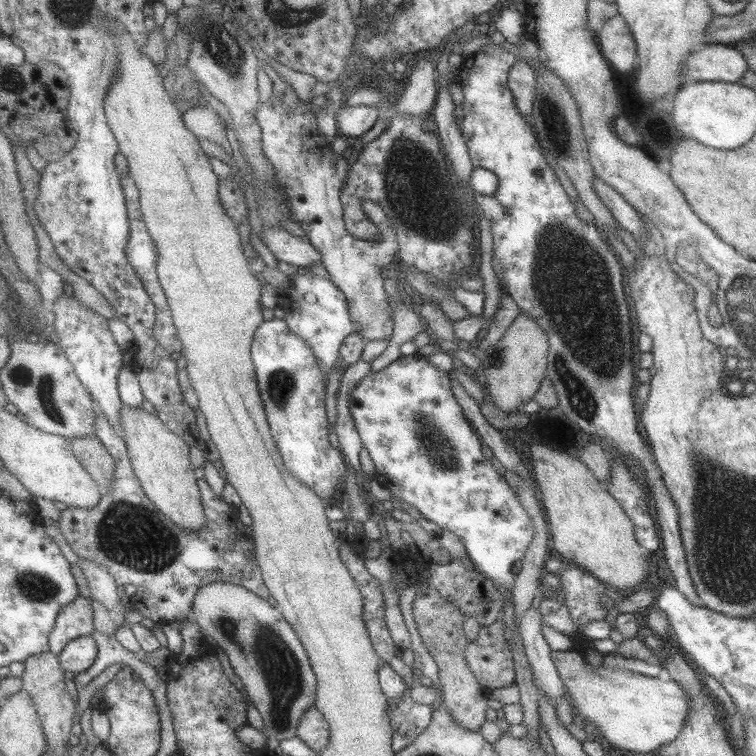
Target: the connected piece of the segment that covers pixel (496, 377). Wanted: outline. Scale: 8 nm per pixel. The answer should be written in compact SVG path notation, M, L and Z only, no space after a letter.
M519 313L508 327L502 340L486 352L479 352L476 347L471 353L479 358L484 369L477 371L486 390L488 401L502 412L523 412L526 401L532 399L541 380L547 376L547 357L549 338L546 331L532 315Z

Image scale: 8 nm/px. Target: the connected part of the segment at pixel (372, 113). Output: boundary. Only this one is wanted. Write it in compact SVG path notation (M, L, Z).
M347 105L345 108L340 107L335 114L337 132L351 140L362 137L374 126L378 116L378 106Z

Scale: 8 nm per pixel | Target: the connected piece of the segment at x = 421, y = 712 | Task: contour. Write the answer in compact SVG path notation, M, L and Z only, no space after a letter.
M408 693L400 702L398 700L388 701L388 715L392 724L392 744L395 754L404 750L406 746L410 746L430 726L436 706L414 702Z

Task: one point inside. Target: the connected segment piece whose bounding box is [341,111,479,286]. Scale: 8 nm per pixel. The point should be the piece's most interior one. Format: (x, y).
(404, 170)

